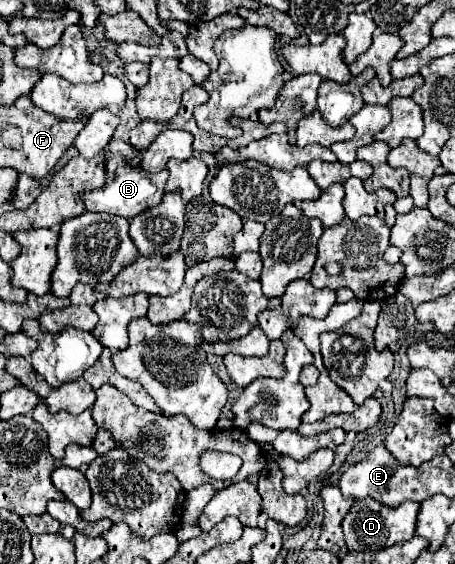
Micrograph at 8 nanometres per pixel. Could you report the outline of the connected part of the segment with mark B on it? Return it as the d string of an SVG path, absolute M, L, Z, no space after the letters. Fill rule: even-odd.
M107 153L107 185L101 189L93 189L93 191L83 195L85 209L87 211L103 211L103 213L125 217L125 219L133 219L135 215L143 213L145 209L151 209L151 207L161 203L167 177L169 177L167 171L161 171L157 177L157 175L151 175L143 169L131 169L123 161L123 157Z

